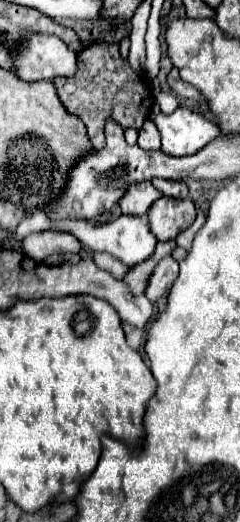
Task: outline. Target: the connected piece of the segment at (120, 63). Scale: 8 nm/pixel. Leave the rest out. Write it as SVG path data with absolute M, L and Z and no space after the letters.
M99 42L99 44L91 44L87 46L85 50L81 50L77 54L77 72L73 76L59 76L59 78L53 78L53 84L55 84L55 90L57 90L57 96L61 100L61 104L65 106L67 112L75 114L77 118L81 118L87 126L87 134L91 138L91 144L95 150L101 150L105 146L105 134L103 134L103 128L105 128L105 120L115 120L123 130L127 128L135 128L139 130L143 126L143 122L149 118L149 112L151 112L151 106L153 106L153 94L151 94L151 82L145 74L137 74L131 66L129 66L129 60L121 58L119 54L119 44L109 44L109 42Z

